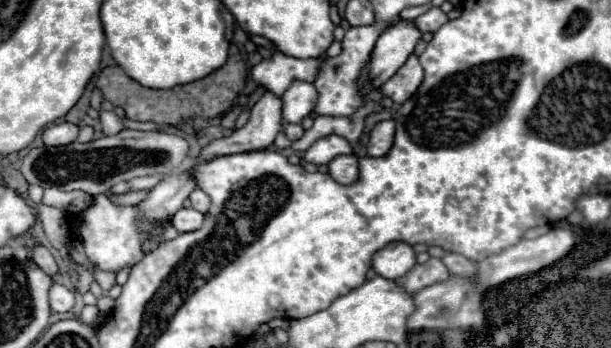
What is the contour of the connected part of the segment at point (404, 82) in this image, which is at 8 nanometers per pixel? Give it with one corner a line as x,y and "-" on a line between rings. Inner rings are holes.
410,55
408,61
396,71
396,75
382,85
382,93
386,97
392,97
394,103
404,103
408,97
414,95
422,79
424,79
424,71
420,67
420,61
416,55

